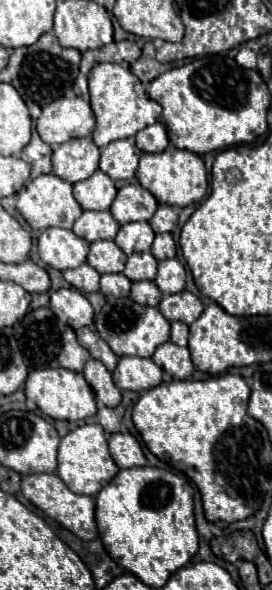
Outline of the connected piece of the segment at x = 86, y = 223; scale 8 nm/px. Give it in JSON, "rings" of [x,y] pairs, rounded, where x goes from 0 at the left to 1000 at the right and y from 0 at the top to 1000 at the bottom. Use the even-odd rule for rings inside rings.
{"rings":[[[309,358],[265,385],[265,392],[324,412],[360,405],[419,405],[434,388],[441,381],[404,358]]]}

